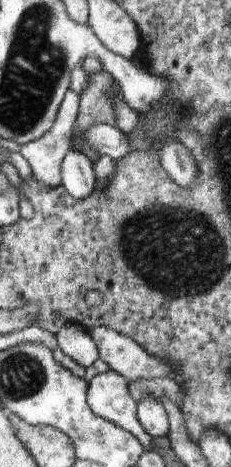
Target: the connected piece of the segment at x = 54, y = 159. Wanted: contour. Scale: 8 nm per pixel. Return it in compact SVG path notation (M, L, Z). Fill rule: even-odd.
M69 89L51 131L21 147L20 154L27 159L33 177L45 187L53 189L61 183L61 161L72 147L71 132L79 115L79 104L80 96Z

